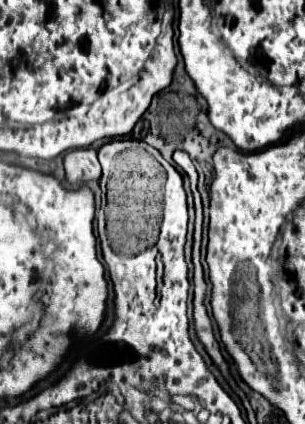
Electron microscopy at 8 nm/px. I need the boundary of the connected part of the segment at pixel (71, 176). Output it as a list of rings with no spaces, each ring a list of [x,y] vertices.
[[[80,148],[68,152],[64,156],[64,172],[66,172],[66,182],[74,186],[100,180],[100,162],[96,158],[96,150]]]

